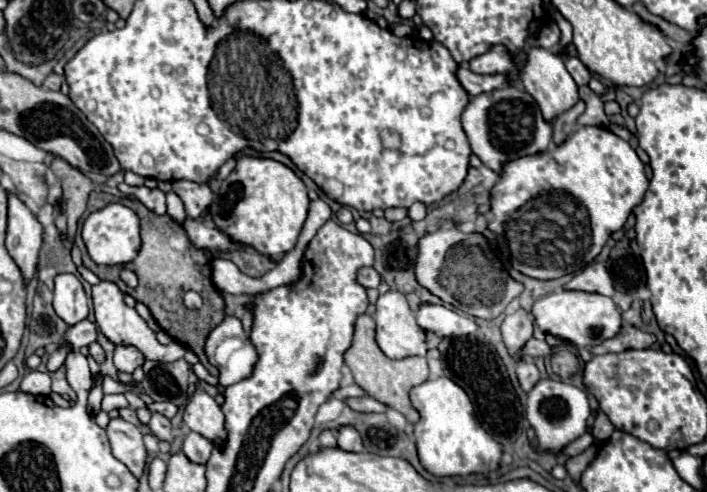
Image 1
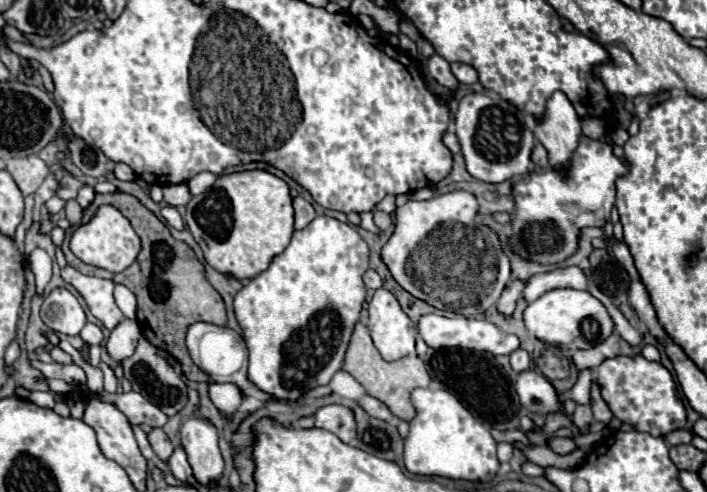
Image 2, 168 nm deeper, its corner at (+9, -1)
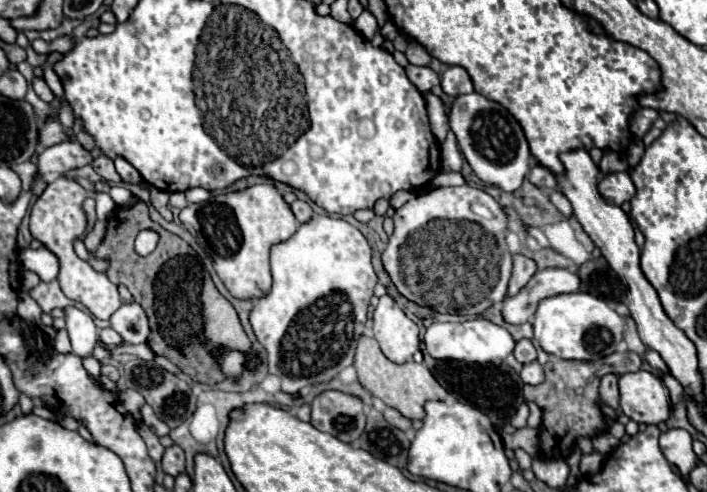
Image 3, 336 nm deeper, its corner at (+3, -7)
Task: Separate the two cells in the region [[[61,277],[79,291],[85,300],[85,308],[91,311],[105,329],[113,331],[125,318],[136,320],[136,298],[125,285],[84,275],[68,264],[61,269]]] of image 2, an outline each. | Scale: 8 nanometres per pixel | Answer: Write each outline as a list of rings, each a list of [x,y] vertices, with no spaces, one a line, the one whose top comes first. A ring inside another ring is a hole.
[[[68,264],[61,269],[61,277],[79,291],[85,300],[85,308],[91,311],[105,329],[113,331],[125,319],[114,301],[113,281],[84,275]]]
[[[114,284],[114,301],[125,318],[136,320],[136,298],[125,285]]]

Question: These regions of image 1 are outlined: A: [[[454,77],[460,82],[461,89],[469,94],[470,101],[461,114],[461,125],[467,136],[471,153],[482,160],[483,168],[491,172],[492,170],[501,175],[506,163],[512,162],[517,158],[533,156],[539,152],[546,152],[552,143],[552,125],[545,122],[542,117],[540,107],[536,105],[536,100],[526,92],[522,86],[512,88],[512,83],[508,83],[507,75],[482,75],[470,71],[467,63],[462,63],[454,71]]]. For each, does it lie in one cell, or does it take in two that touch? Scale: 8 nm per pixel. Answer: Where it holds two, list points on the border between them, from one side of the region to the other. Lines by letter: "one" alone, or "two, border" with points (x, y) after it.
A: two, border (508, 83), (490, 91), (478, 93), (470, 98)

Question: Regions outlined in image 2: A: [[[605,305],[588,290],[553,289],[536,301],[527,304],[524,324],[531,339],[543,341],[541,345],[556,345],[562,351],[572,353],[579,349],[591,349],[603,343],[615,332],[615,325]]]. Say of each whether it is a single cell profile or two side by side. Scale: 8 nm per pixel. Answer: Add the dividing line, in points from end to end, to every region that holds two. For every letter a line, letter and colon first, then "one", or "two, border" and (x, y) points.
A: one

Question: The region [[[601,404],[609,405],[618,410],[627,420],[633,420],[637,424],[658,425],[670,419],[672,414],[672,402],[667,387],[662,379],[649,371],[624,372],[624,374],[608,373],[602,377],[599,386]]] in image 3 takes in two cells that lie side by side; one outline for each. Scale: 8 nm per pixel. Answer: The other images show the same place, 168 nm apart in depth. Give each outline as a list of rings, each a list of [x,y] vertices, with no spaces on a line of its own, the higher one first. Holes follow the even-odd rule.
[[[649,371],[624,372],[618,381],[621,415],[637,424],[658,425],[670,419],[672,402],[662,379]]]
[[[608,373],[602,377],[599,386],[601,404],[609,405],[618,411],[620,410],[619,379],[620,374]]]

